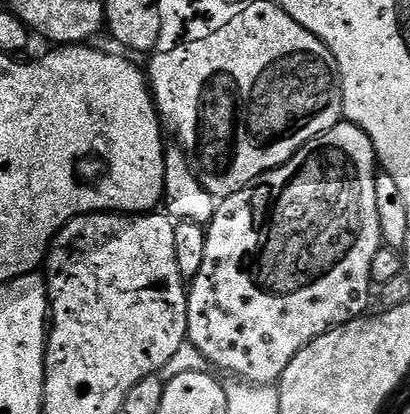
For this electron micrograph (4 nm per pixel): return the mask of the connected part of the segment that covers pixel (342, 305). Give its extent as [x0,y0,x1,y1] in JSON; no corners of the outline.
[187,121,384,387]

